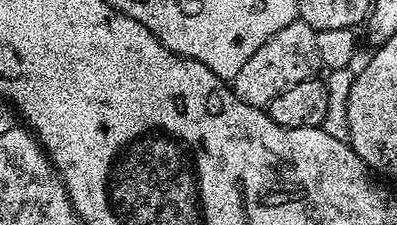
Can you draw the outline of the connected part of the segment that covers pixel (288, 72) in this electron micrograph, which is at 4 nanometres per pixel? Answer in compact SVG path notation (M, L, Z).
M298 20L287 24L287 28L279 28L279 32L271 36L271 40L263 40L263 44L259 44L259 49L253 53L251 60L247 60L247 64L243 64L239 72L235 72L231 89L235 96L239 96L239 100L243 100L243 104L265 108L271 100L275 100L275 96L279 96L279 92L287 92L287 88L295 88L295 84L303 84L303 80L318 77L321 69L317 31L311 28L311 24Z

